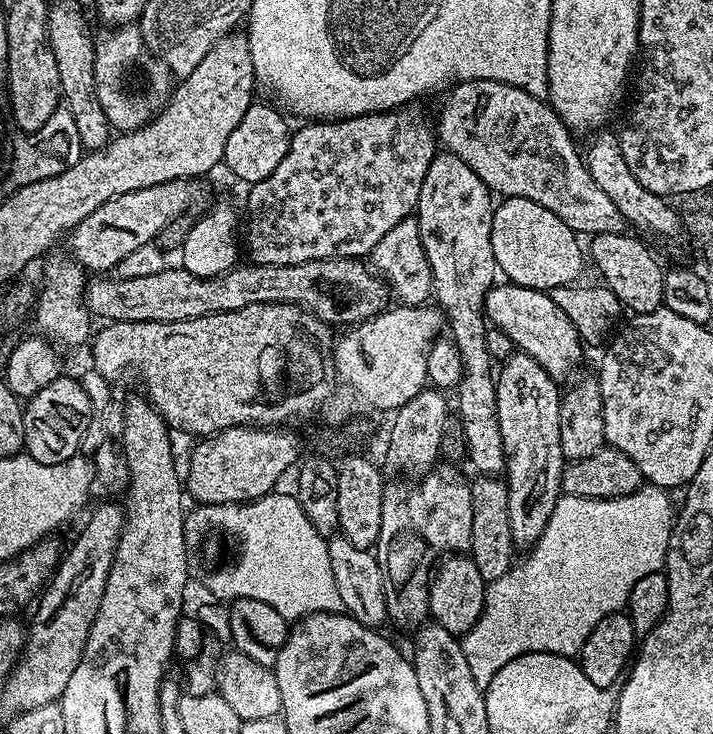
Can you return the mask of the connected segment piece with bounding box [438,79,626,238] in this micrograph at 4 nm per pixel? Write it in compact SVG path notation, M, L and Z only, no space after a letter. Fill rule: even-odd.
M473 79L471 83L460 84L453 90L444 108L440 128L438 124L438 136L443 143L444 140L448 143L445 145L456 156L466 162L466 166L470 166L470 170L474 170L474 174L478 174L478 178L482 178L489 192L500 198L513 196L536 202L556 214L574 233L585 232L588 238L625 231L626 222L618 206L614 206L614 202L606 198L602 186L594 182L585 157L581 152L579 154L572 142L573 135L541 97L531 96L526 90L497 80Z

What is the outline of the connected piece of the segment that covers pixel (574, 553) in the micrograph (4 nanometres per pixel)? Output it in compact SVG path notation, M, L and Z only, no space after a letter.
M641 486L630 496L613 500L561 495L554 506L554 514L550 514L550 522L546 522L546 530L531 551L532 558L524 570L524 585L516 592L517 601L510 593L500 592L499 583L489 583L484 589L484 612L480 621L462 638L467 665L480 689L487 687L506 662L527 652L552 652L558 656L575 657L594 626L627 605L634 582L665 567L670 547L668 539L674 536L672 504L668 496L665 489L653 486Z

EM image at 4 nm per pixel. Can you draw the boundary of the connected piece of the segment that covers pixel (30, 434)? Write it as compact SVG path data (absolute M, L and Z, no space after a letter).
M62 374L50 386L30 397L24 408L24 447L27 455L43 464L60 464L77 455L83 434L90 427L88 419L94 416L90 398L81 381L71 380L68 374Z

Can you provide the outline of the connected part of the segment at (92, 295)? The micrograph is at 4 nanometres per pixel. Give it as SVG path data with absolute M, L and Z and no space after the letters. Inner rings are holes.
M360 258L310 260L296 265L245 262L242 266L233 266L227 272L207 279L195 276L184 266L165 266L158 274L146 274L146 278L119 279L116 284L102 280L106 278L93 279L87 285L87 307L93 317L101 316L104 322L130 320L134 324L143 324L146 320L188 320L191 316L208 316L211 312L242 310L242 306L251 304L289 302L314 311L320 320L330 326L359 326L384 312L390 304L389 285L364 263Z

